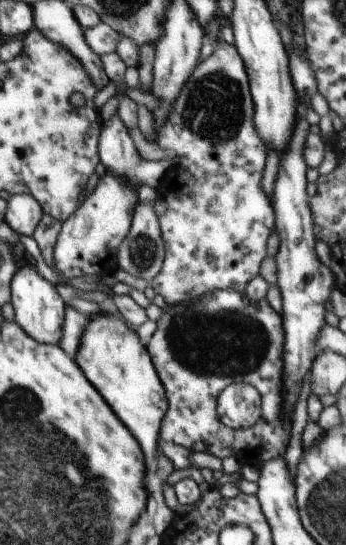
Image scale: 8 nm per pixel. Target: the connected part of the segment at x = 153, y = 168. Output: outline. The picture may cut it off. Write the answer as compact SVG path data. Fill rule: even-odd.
M116 112L110 119L103 121L102 130L98 137L98 154L101 163L105 165L110 172L115 172L120 176L125 177L126 182L135 186L137 189L141 185L149 185L157 188L160 184L160 179L165 175L165 172L172 166L171 159L169 161L150 161L144 160L137 152L133 139L129 136L129 130L123 123L123 120Z

